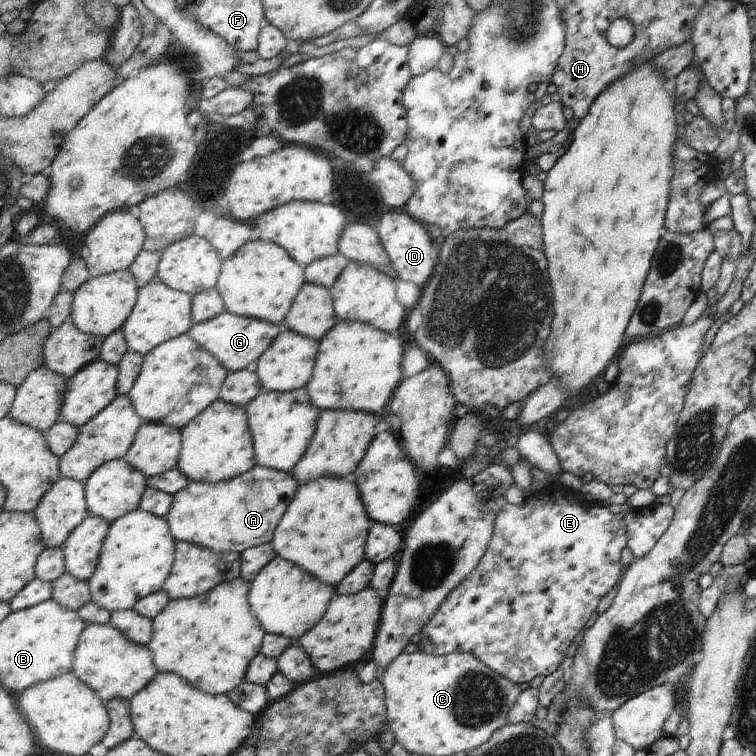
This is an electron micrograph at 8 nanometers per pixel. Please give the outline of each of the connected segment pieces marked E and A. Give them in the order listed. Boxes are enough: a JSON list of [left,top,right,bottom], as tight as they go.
[[417,488,628,685],[166,465,299,554]]

